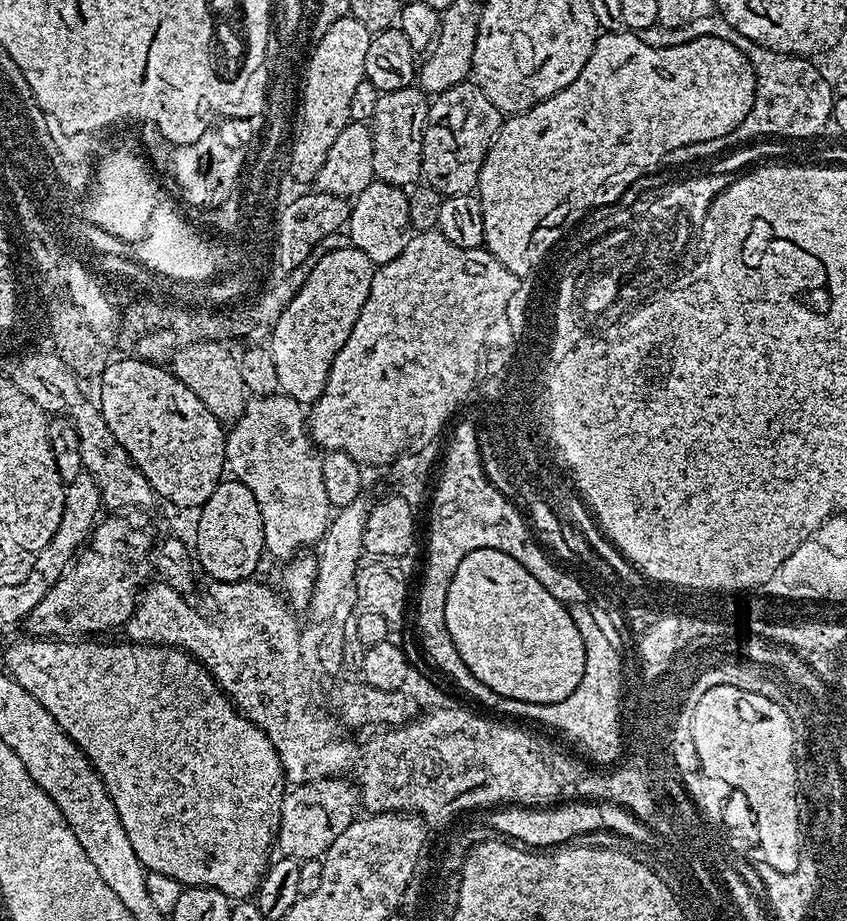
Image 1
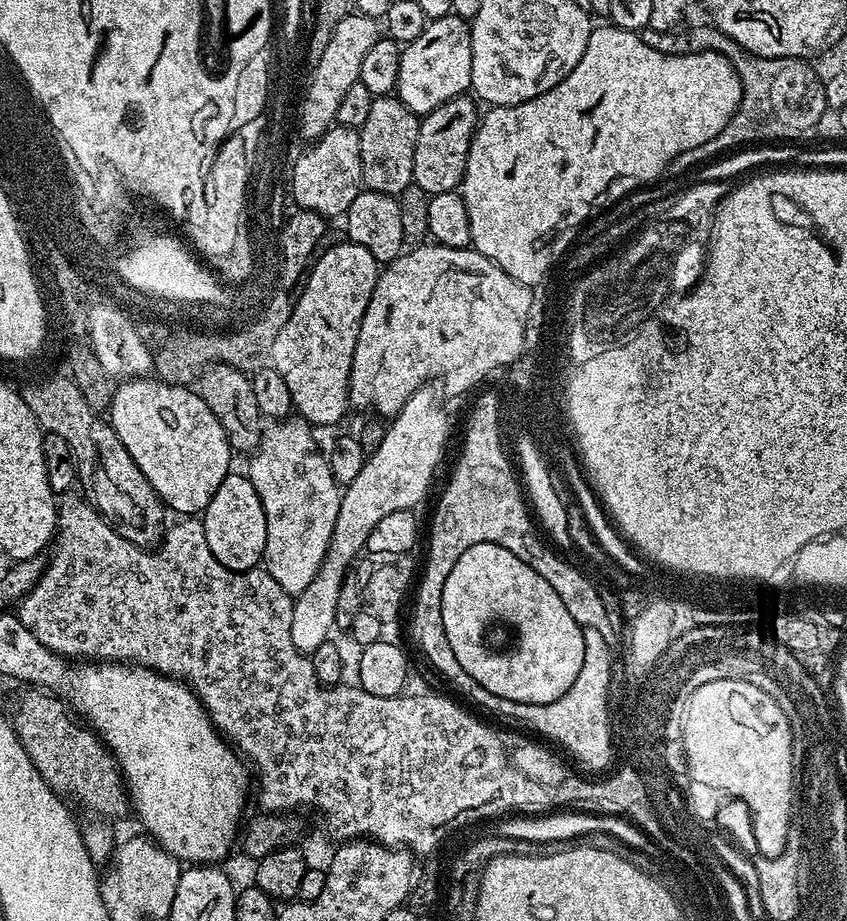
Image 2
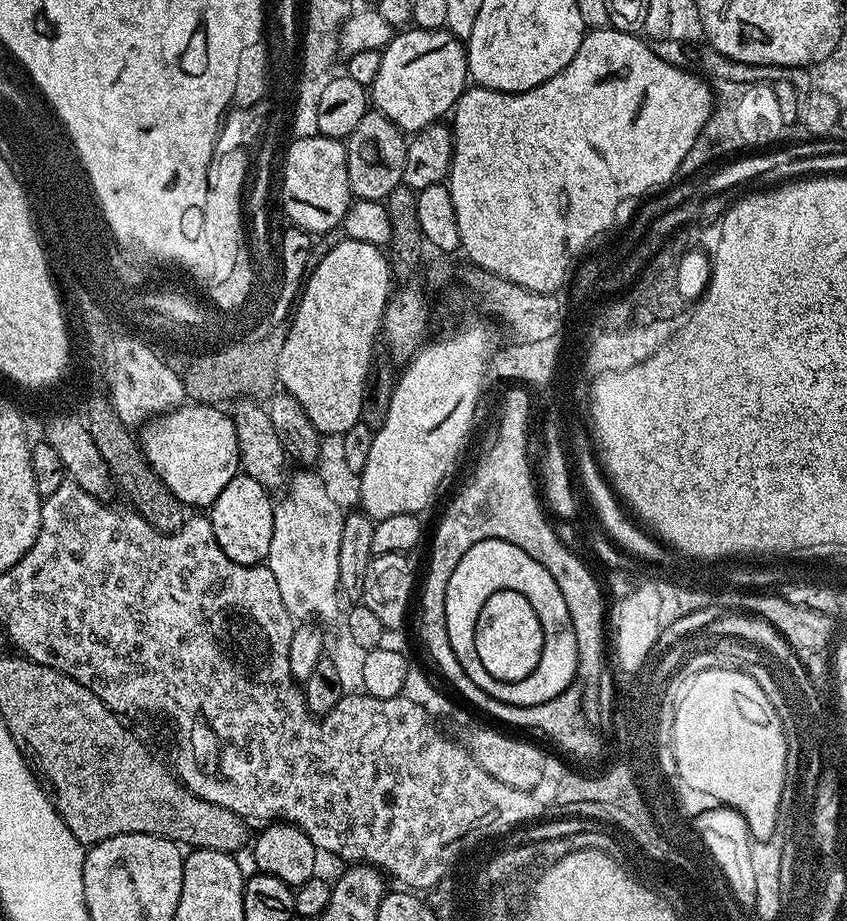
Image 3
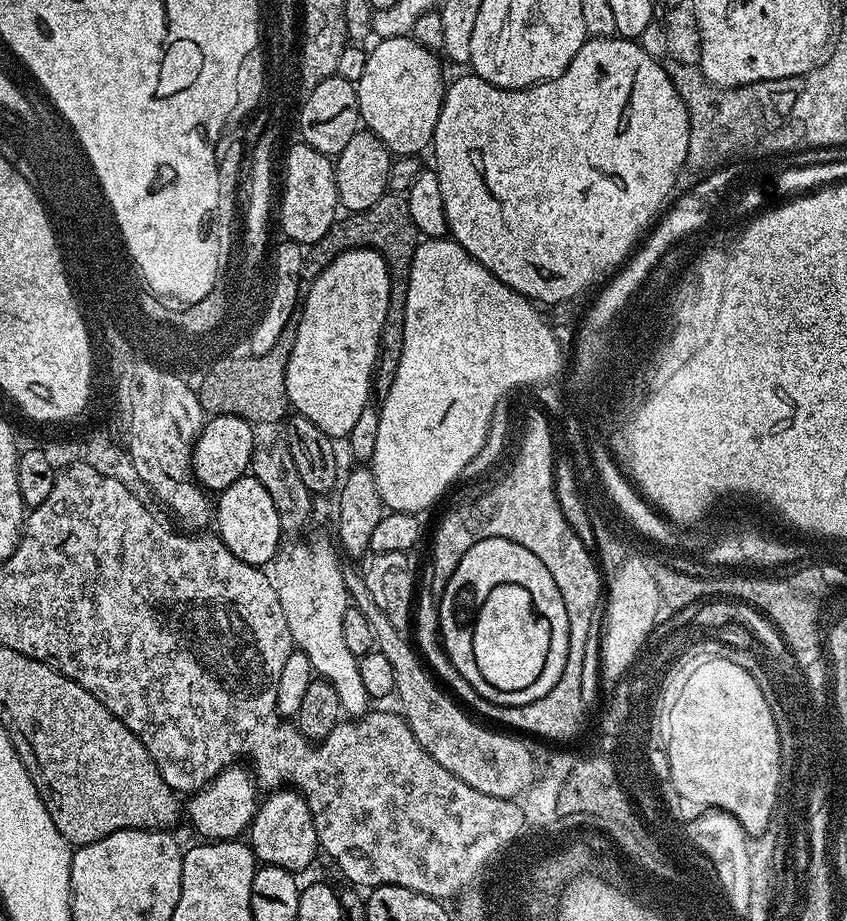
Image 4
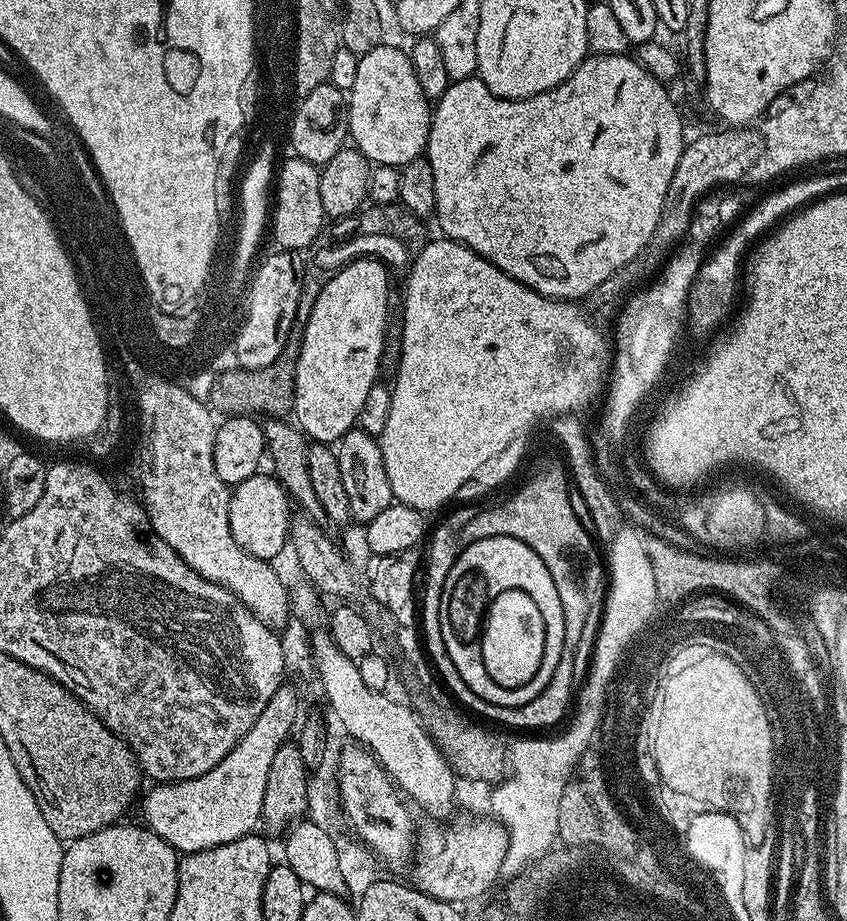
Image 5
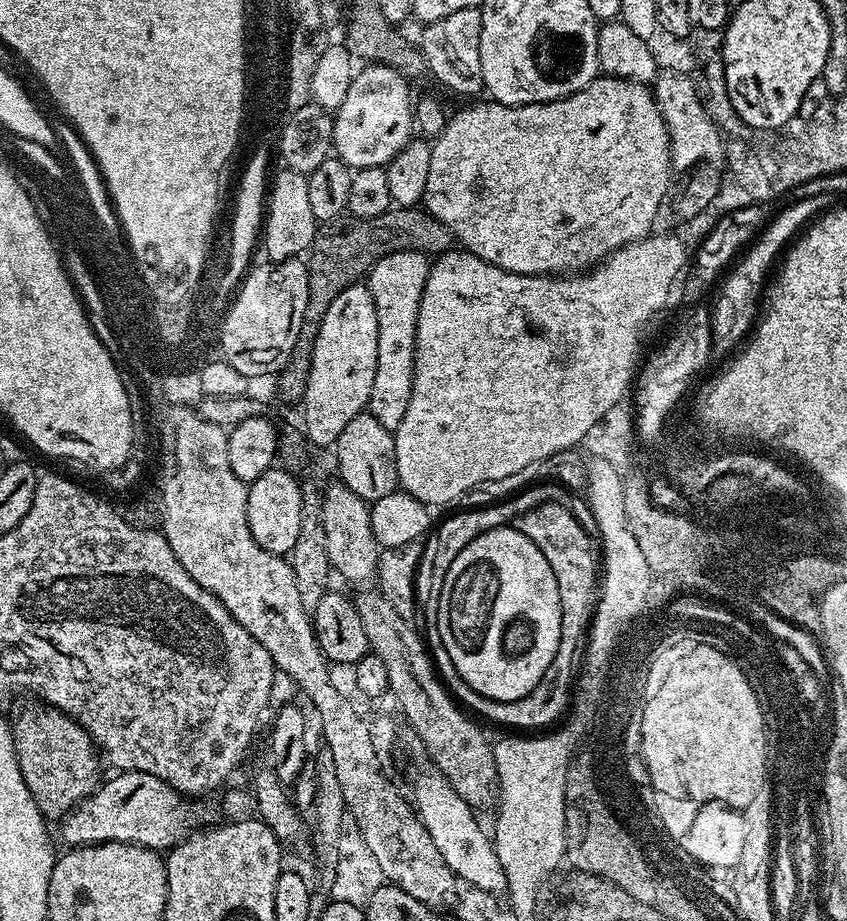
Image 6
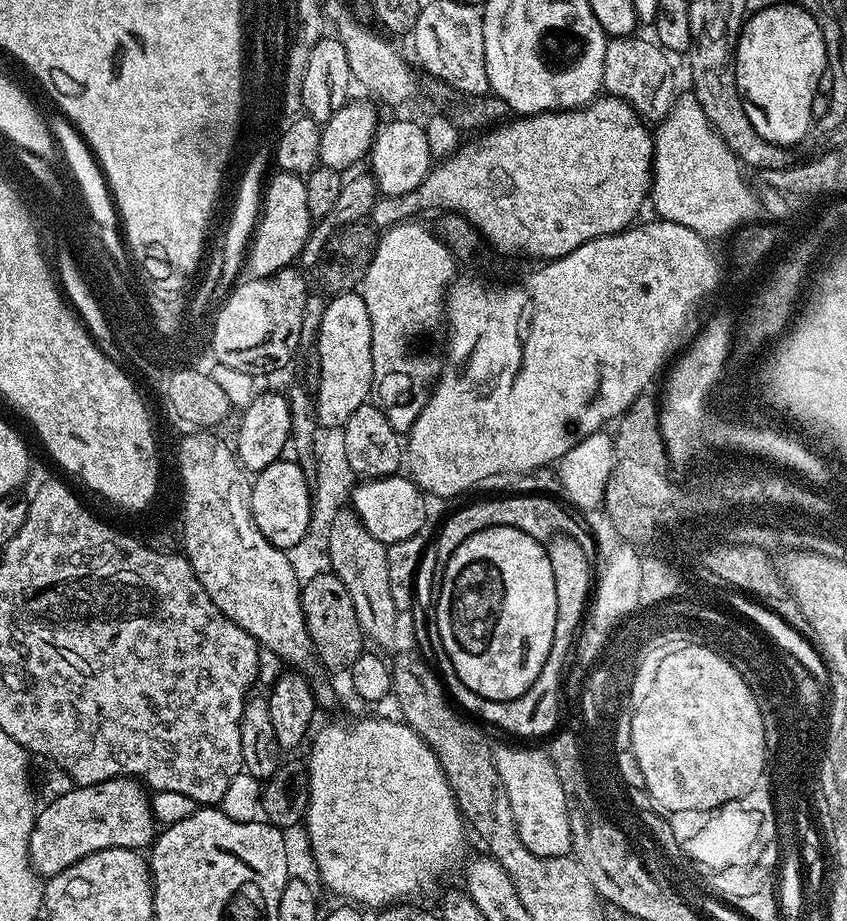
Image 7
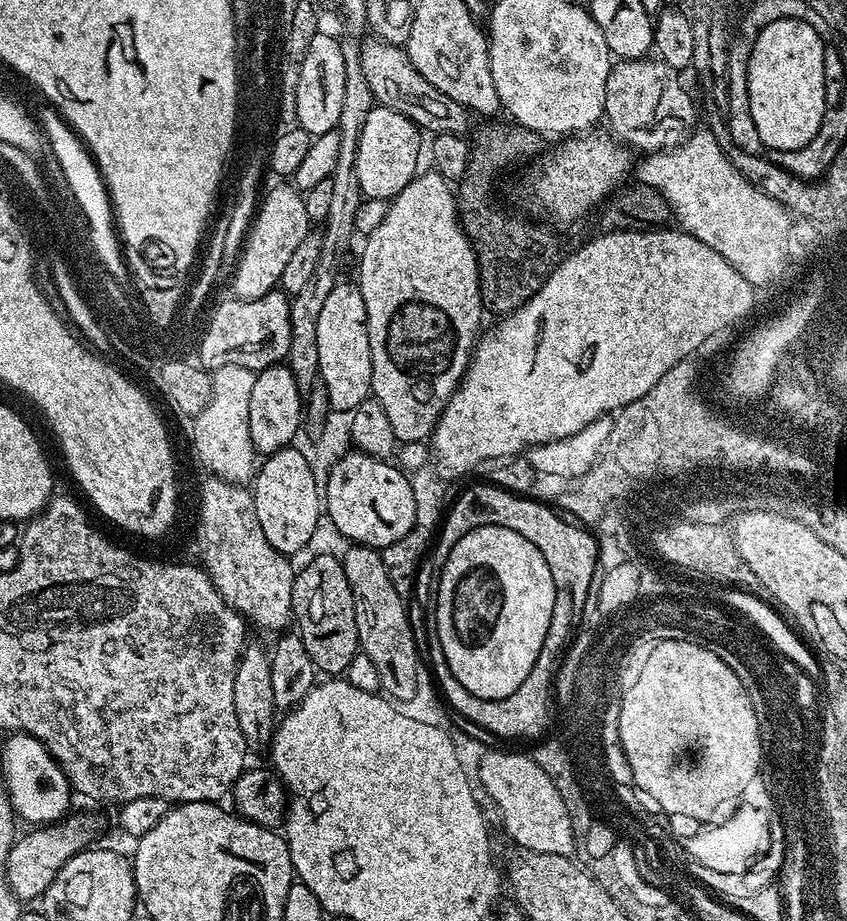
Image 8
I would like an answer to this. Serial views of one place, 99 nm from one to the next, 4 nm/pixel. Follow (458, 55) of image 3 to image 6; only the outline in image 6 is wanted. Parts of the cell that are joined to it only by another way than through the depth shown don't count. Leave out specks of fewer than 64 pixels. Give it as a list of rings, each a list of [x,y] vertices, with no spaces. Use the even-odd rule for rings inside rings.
[[[368,62],[365,63],[362,68],[364,69],[362,69],[361,72],[359,69],[359,71],[353,75],[352,81],[350,82],[350,90],[346,90],[346,98],[342,98],[342,106],[335,109],[332,122],[332,147],[335,155],[343,164],[347,164],[348,167],[353,170],[366,167],[385,167],[406,145],[408,145],[409,140],[413,139],[414,136],[414,95],[412,96],[411,90],[408,89],[410,80],[401,74],[396,67],[392,67],[388,64]]]

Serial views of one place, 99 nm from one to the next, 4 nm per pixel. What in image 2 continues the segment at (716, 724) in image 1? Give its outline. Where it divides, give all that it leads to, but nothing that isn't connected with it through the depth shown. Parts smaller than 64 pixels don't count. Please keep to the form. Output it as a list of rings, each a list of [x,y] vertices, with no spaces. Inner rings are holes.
[[[714,678],[705,679],[703,682],[698,683],[697,689],[694,690],[692,694],[690,694],[689,701],[686,702],[686,706],[683,711],[683,740],[684,740],[684,755],[686,756],[686,762],[688,763],[687,775],[691,777],[692,780],[697,780],[698,782],[704,782],[709,786],[717,786],[720,791],[724,794],[729,794],[729,792],[733,792],[734,795],[737,796],[738,799],[741,800],[742,803],[748,807],[748,812],[752,817],[750,817],[750,823],[752,825],[752,839],[751,843],[753,845],[756,844],[756,852],[762,856],[777,856],[782,853],[781,845],[787,845],[784,841],[784,824],[787,824],[788,817],[788,785],[792,783],[792,764],[791,764],[791,746],[788,745],[788,739],[791,738],[791,728],[790,722],[787,721],[786,715],[782,714],[782,710],[779,709],[778,702],[774,702],[774,698],[770,698],[770,694],[768,694],[763,687],[759,683],[753,682],[747,678],[730,678],[734,680],[710,680]]]

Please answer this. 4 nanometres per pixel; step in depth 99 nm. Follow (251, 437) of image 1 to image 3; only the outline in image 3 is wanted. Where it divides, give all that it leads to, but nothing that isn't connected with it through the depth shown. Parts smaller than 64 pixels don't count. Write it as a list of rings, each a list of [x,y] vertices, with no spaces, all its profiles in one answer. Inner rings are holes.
[[[316,470],[296,471],[300,472],[293,476],[291,473],[285,496],[275,501],[272,510],[274,530],[266,566],[270,574],[274,574],[274,582],[278,582],[278,594],[282,594],[282,602],[286,602],[286,610],[293,621],[332,620],[340,608],[338,541],[342,538],[346,512],[328,493]]]

